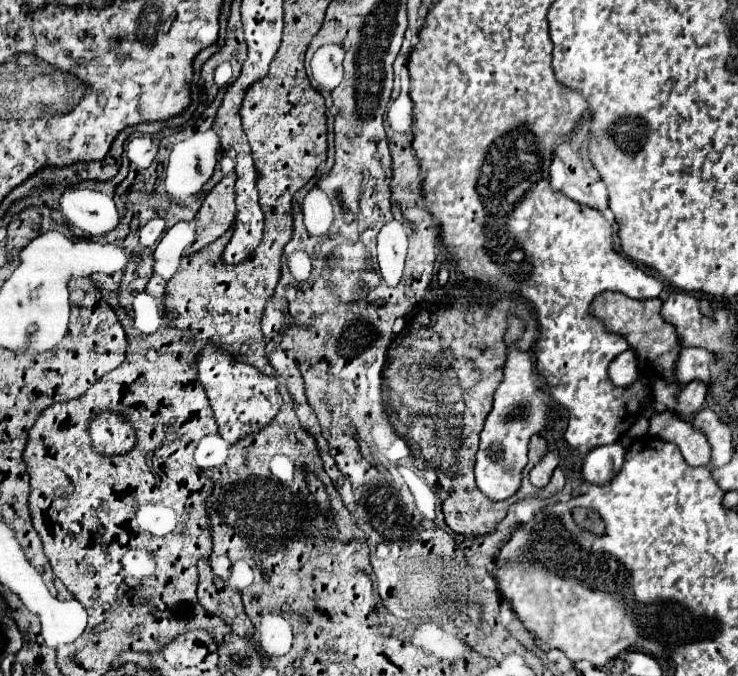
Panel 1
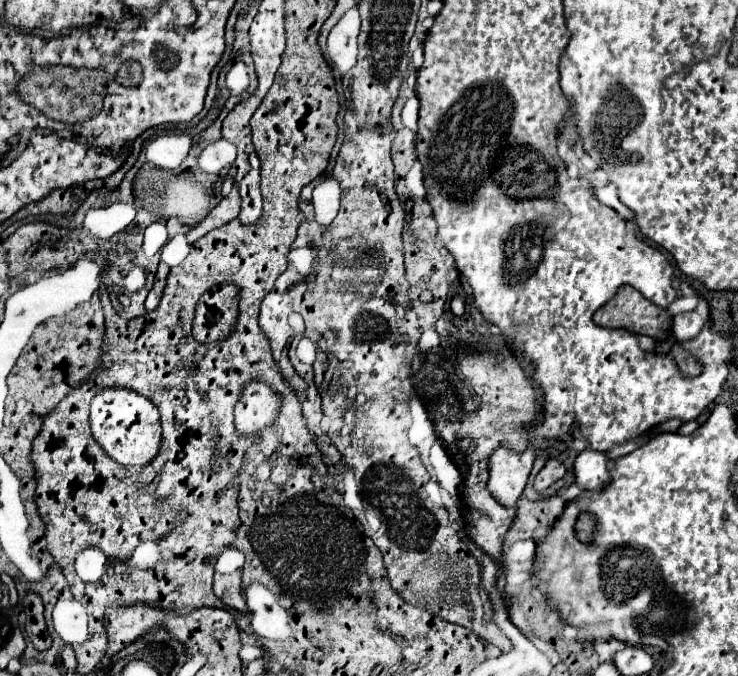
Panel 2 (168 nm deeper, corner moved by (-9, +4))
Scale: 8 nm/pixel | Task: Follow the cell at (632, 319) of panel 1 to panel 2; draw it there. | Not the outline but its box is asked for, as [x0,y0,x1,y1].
[594,286,672,342]

